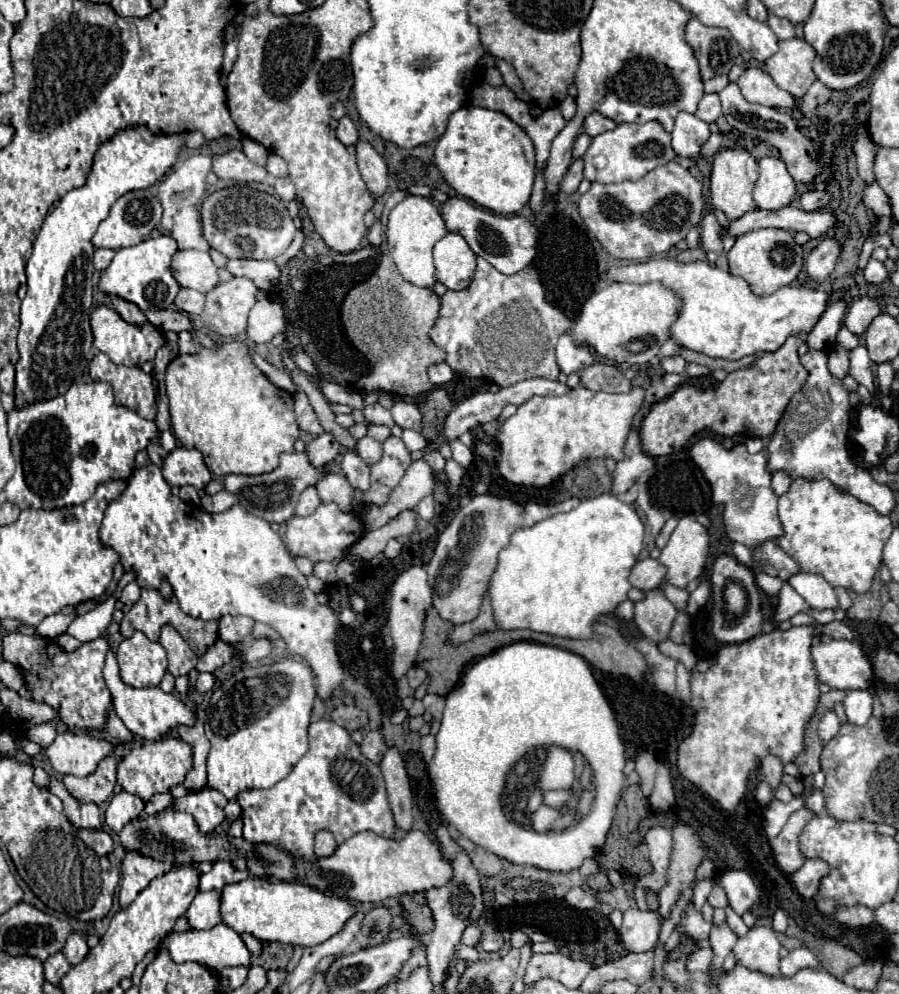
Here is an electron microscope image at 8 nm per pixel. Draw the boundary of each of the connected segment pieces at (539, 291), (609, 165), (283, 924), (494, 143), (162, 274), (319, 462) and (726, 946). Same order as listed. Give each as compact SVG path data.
M477 258L477 270L467 290L445 292L441 310L429 338L445 350L445 362L453 372L467 378L481 378L497 386L513 386L533 376L557 380L555 344L571 328L571 320L547 302L535 266L505 276L487 260Z
M659 122L647 124L619 124L615 130L603 132L593 138L585 152L585 178L589 182L599 180L601 184L615 184L623 180L639 180L649 170L675 160L677 154L671 148L671 134Z
M247 878L235 884L225 884L219 894L221 922L239 934L247 932L255 936L261 942L317 946L339 932L339 928L343 928L343 924L355 914L355 908L347 900L325 896L323 892L301 884L273 884L265 878Z
M463 106L449 116L449 124L445 134L437 140L435 146L435 162L447 184L461 196L477 202L499 214L515 214L519 212L531 198L533 180L535 180L535 148L531 138L525 134L521 126L517 126L507 114L479 108L479 106Z
M171 236L161 238L149 238L145 242L139 242L135 246L119 248L111 260L111 264L105 268L97 288L99 292L107 296L119 296L127 302L133 302L139 306L141 312L147 310L163 310L173 304L177 292L181 286L171 274L171 256L177 252L177 242Z
M321 434L321 436L317 436L315 440L311 440L307 444L309 462L315 468L321 468L321 466L329 464L339 452L341 452L341 446L339 446L339 442L331 434Z
M719 924L711 928L711 948L713 948L713 964L711 968L721 968L725 956L733 950L735 942L737 942L737 934L727 926L727 924Z

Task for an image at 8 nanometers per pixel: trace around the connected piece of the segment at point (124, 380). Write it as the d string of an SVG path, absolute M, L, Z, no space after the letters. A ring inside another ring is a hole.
M99 352L89 364L89 376L97 382L109 382L115 392L115 404L125 406L145 420L155 418L155 390L151 376L141 368L113 364L107 354Z

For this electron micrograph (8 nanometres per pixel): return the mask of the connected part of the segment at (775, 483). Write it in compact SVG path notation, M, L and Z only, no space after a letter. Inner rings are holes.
M779 470L779 472L775 472L775 474L773 474L771 488L773 488L773 492L775 492L777 496L781 496L783 492L787 492L789 484L791 484L791 476L789 476L785 470Z

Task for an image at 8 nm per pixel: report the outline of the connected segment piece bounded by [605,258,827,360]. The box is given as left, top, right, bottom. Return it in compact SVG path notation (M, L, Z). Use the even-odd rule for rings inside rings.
M657 258L623 266L613 264L605 272L605 280L631 284L661 282L665 288L673 290L683 300L683 306L677 320L669 328L671 340L683 348L725 360L739 360L749 354L777 350L787 336L811 332L827 308L827 294L815 288L785 286L769 296L757 296L743 278L737 278L707 262L683 264L671 258Z

